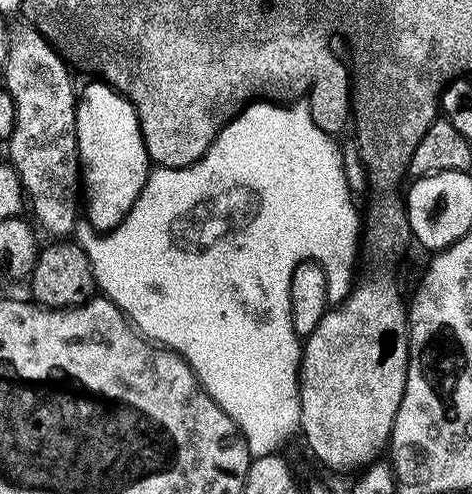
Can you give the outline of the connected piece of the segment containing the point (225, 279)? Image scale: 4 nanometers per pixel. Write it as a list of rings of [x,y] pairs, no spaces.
[[[250,103],[219,131],[218,137],[199,161],[182,169],[151,168],[140,195],[121,225],[101,235],[94,235],[98,237],[81,238],[80,241],[82,250],[92,263],[95,286],[109,301],[116,303],[116,307],[120,307],[120,311],[130,318],[131,325],[146,340],[179,353],[190,364],[207,395],[238,425],[251,458],[278,453],[281,445],[300,429],[300,338],[292,327],[290,306],[290,284],[296,267],[302,261],[316,261],[326,272],[327,278],[353,278],[360,261],[360,209],[358,213],[354,206],[355,198],[342,167],[342,154],[334,142],[333,136],[313,122],[306,103]]]

